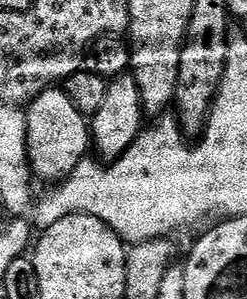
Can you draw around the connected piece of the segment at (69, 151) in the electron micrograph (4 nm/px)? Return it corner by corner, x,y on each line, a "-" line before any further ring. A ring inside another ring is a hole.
61,86
50,87
25,108
26,148
30,169
35,180
43,179
46,185
54,185
68,178
72,169
87,158
92,147
92,127
87,116
72,105
68,93

